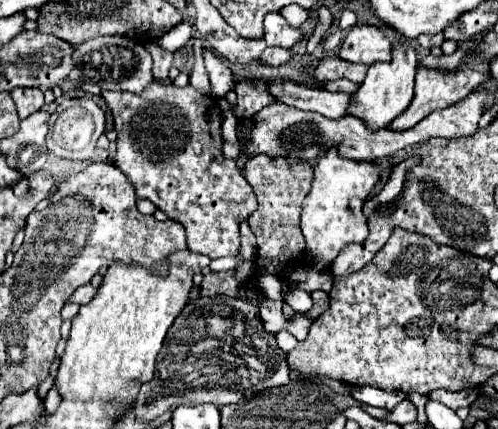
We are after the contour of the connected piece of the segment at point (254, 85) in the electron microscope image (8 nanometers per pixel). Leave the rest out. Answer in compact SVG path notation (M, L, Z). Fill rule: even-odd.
M240 81L236 85L236 95L238 95L238 105L234 109L236 117L242 119L252 119L252 115L256 115L262 107L274 103L276 99L268 93L268 81Z

